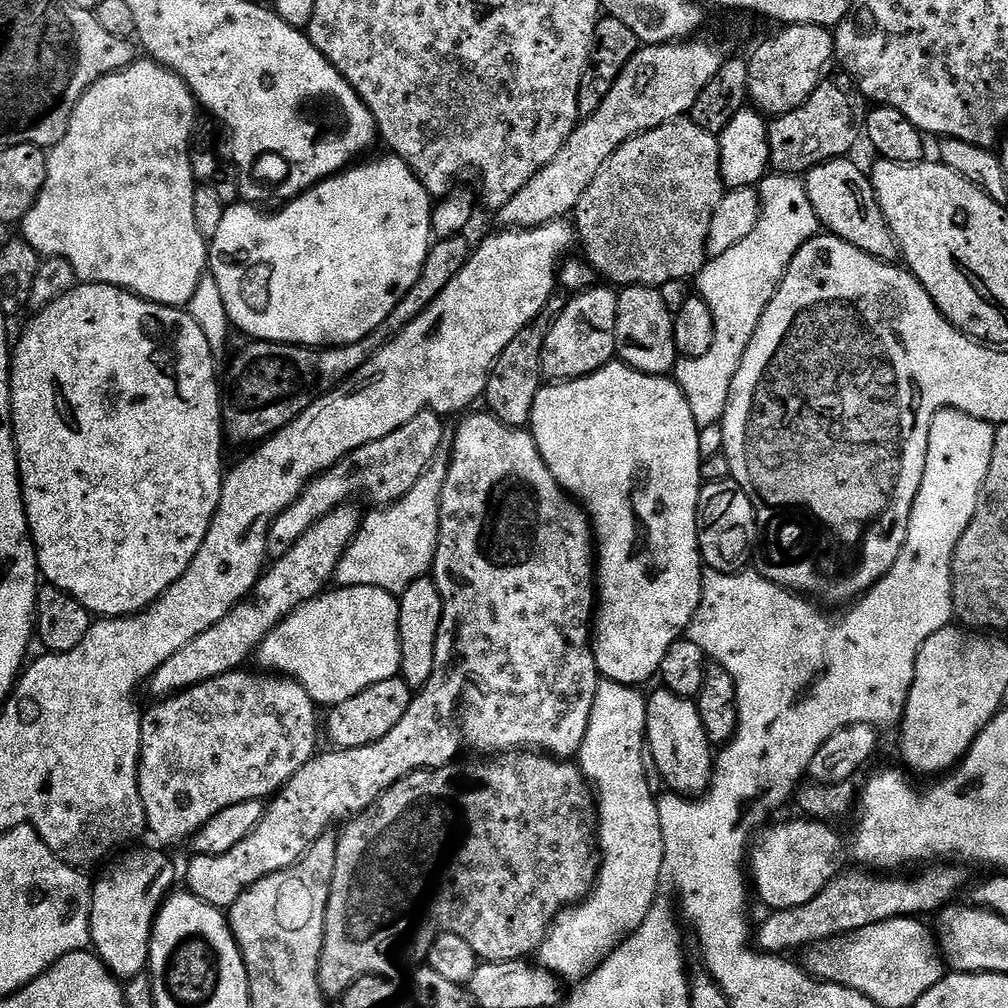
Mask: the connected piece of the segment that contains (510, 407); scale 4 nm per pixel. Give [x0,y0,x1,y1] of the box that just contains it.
[482,294,565,428]

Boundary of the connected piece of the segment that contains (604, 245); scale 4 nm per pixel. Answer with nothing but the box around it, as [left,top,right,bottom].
[574,118,725,289]

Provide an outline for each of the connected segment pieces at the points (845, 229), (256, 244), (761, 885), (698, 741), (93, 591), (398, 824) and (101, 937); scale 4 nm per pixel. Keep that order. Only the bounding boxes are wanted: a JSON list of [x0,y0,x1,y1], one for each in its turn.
[[803,158,901,262],[208,154,434,348],[750,822,838,910],[647,686,713,798],[12,283,226,617],[316,750,602,998],[90,848,176,982]]

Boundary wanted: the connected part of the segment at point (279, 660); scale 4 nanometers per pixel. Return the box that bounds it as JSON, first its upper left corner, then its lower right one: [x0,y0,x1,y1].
[254,586,402,706]

